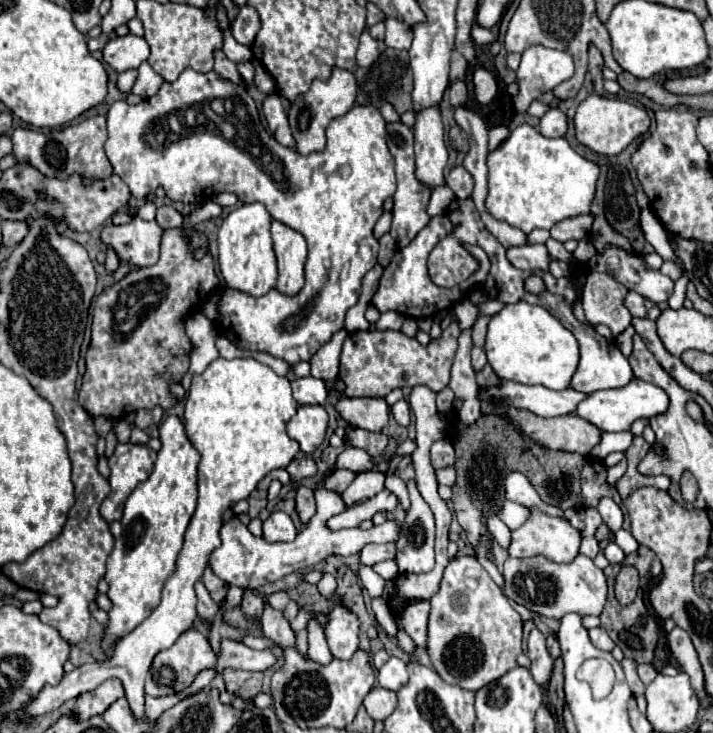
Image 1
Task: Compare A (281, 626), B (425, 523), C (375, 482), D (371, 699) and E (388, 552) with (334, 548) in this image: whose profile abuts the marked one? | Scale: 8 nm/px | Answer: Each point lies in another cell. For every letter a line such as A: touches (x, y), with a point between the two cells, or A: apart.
A: apart
B: touches (398, 532)
C: touches (342, 500)
D: apart
E: touches (376, 543)

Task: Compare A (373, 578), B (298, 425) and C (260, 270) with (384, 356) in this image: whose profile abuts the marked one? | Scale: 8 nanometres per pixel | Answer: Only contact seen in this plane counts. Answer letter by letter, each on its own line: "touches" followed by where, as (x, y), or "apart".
A: apart
B: apart
C: apart

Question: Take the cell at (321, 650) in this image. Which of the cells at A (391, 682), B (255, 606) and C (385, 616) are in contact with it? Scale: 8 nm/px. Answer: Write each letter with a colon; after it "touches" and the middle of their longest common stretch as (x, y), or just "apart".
A: apart
B: apart
C: apart

